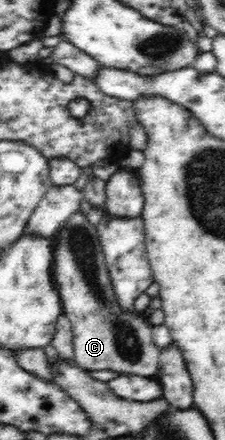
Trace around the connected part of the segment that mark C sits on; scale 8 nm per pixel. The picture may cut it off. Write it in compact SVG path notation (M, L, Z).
M76 211L54 237L53 280L63 314L72 325L74 360L82 369L114 370L156 378L160 350L152 341L152 325L143 314L127 312L116 303L97 227Z

